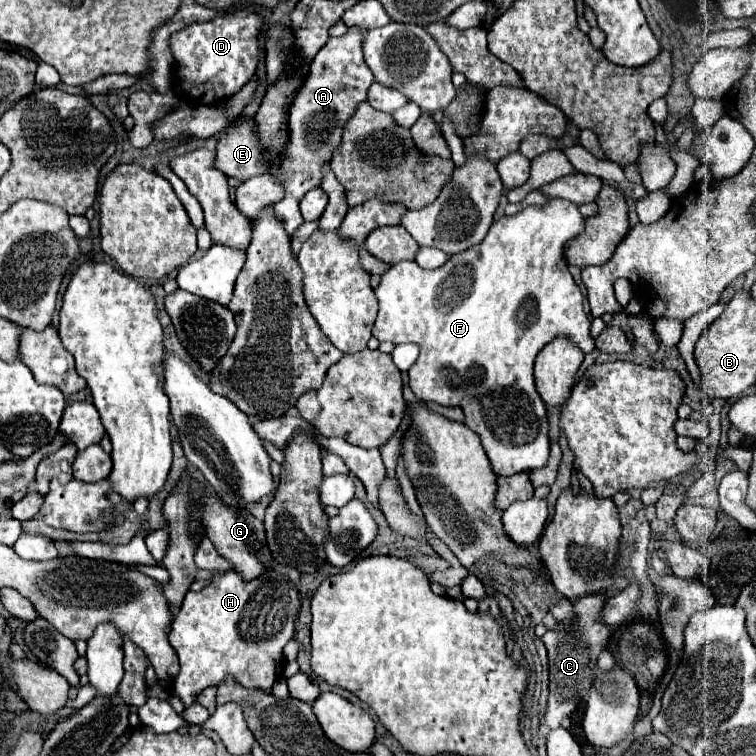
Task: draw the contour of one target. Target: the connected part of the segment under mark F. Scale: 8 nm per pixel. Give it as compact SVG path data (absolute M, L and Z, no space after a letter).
M547 197L545 205L527 205L515 215L503 215L501 219L497 219L489 227L489 233L485 235L485 239L479 245L473 245L471 249L467 249L463 253L451 255L447 259L447 263L441 265L439 269L420 269L414 261L395 263L389 271L385 271L381 275L381 283L375 289L375 295L379 299L379 315L377 315L377 321L373 325L373 337L377 337L379 341L391 341L391 343L413 341L421 347L419 359L409 369L409 385L411 385L415 397L421 399L421 401L435 401L435 403L445 405L445 407L461 407L465 411L467 427L471 427L481 437L481 445L483 445L483 449L485 449L485 453L491 461L491 467L493 467L495 475L515 475L515 473L521 473L521 471L531 471L531 469L543 467L547 463L547 457L549 457L547 407L545 407L545 403L543 403L543 399L541 399L541 395L535 387L535 379L533 379L533 361L535 361L537 353L549 341L553 341L553 337L559 337L559 335L573 337L573 341L585 353L589 353L595 347L595 339L591 337L591 321L587 319L587 315L583 311L583 295L581 295L579 287L575 285L575 281L569 273L567 261L565 261L567 241L575 239L579 233L583 233L583 229L585 229L585 217L579 213L579 209L573 201L559 199L559 197Z

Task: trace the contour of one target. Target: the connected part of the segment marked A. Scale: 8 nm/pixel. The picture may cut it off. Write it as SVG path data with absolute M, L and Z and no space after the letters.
M351 25L347 27L345 35L331 37L327 45L311 61L311 71L291 105L291 139L287 143L287 153L283 157L285 173L281 175L281 181L285 185L285 197L273 205L275 217L281 221L283 229L289 235L293 235L299 229L299 225L303 225L303 217L299 213L299 199L321 183L321 165L331 159L331 153L341 143L343 123L349 119L355 107L367 99L367 89L375 81L373 73L363 61L363 33L363 29L355 29L355 25Z

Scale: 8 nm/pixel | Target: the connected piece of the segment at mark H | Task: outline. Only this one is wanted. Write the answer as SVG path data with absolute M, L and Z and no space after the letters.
M227 571L219 575L213 585L185 595L185 601L171 623L169 641L177 651L181 669L175 681L171 681L173 695L177 695L185 707L197 701L197 695L211 685L219 685L219 681L233 677L239 685L247 689L271 689L271 685L279 679L283 671L283 647L295 633L295 615L299 611L299 593L297 587L281 573L265 573L249 583L245 583L235 571Z

